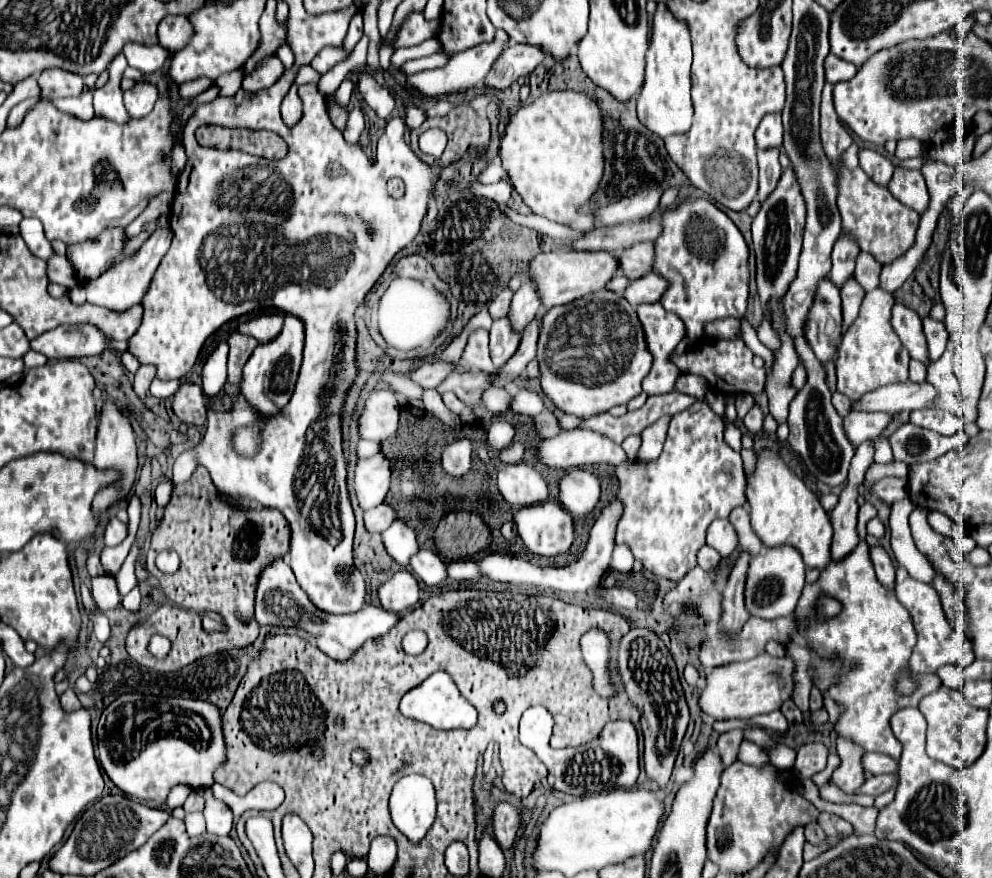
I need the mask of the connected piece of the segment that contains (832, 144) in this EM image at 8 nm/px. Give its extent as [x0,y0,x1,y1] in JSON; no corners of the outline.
[820,82,852,162]

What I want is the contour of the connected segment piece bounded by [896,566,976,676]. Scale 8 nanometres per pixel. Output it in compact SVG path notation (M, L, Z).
M898 566L898 570L896 570L896 596L906 606L906 610L910 612L910 616L914 620L916 634L918 634L918 644L916 644L916 648L908 660L908 670L912 674L916 674L916 676L928 674L928 672L934 674L940 666L946 666L946 664L954 664L954 666L964 670L976 660L970 640L962 634L956 634L950 628L950 624L944 616L940 598L930 584L914 582L914 578L910 578L910 574L906 574L906 570L902 570L902 566Z

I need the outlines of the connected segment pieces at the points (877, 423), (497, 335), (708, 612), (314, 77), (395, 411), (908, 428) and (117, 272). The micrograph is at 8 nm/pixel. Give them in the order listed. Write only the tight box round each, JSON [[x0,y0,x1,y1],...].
[[844,412,894,446],[490,318,520,368],[666,566,722,624],[292,65,320,92],[360,388,400,438],[888,422,968,464],[84,226,172,312]]

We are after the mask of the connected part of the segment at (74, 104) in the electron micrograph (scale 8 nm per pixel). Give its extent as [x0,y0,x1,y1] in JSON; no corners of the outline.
[50,92,94,120]

